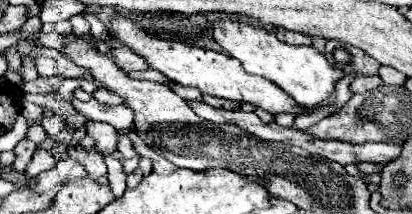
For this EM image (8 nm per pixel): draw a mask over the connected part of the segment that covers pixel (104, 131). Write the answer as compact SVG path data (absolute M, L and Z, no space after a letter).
M89 122L87 134L91 134L91 136L95 138L99 152L103 152L103 154L113 154L113 152L117 150L119 134L117 134L109 124L103 124L103 122Z

